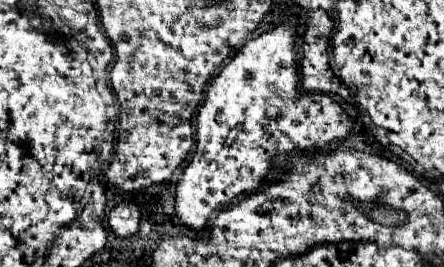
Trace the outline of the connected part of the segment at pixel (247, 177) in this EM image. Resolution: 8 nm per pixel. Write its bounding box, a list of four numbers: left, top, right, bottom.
[176,18,352,232]

